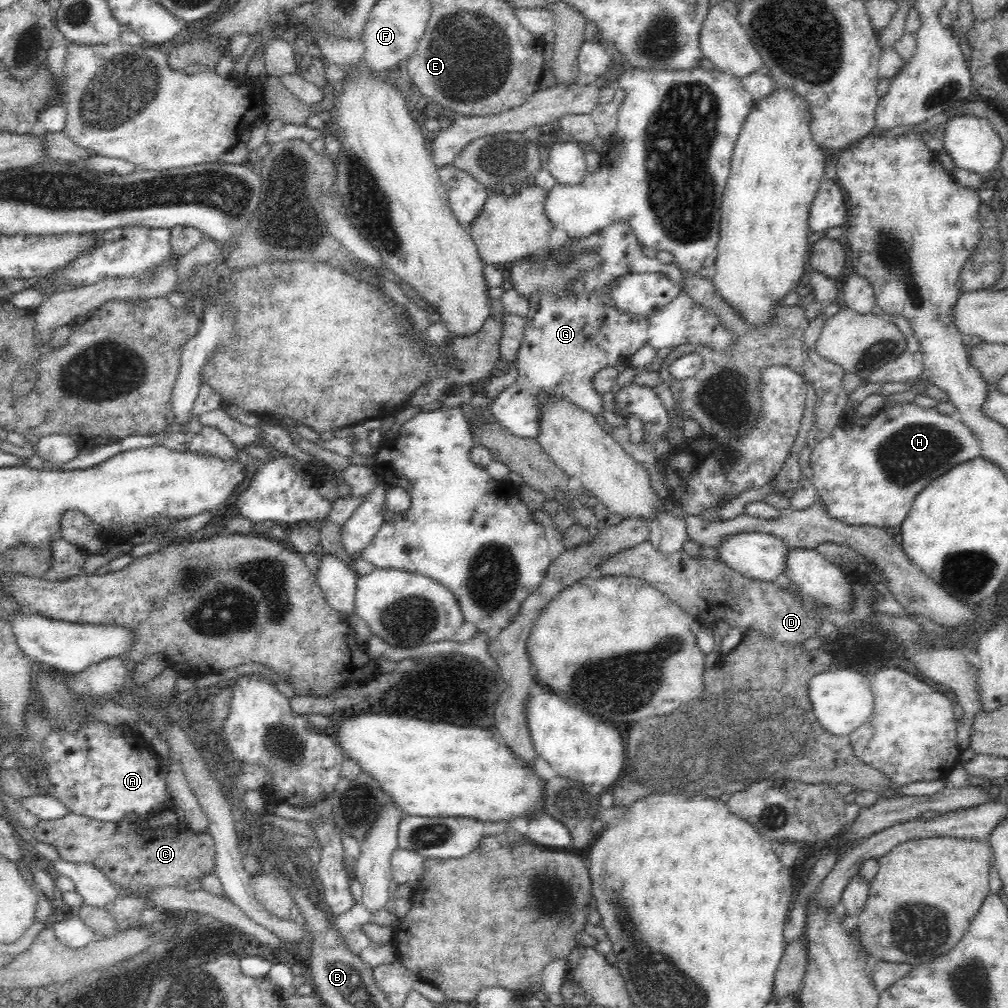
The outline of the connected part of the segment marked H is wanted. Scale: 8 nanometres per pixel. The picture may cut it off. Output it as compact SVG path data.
M910 402L889 409L888 412L879 410L871 417L870 424L864 428L858 427L854 422L836 428L830 436L816 444L809 456L813 472L811 482L816 488L816 497L834 520L847 525L897 529L910 512L916 496L927 484L948 472L956 464L978 458L982 454L978 436L956 415L944 416L936 412L934 407L923 410Z

